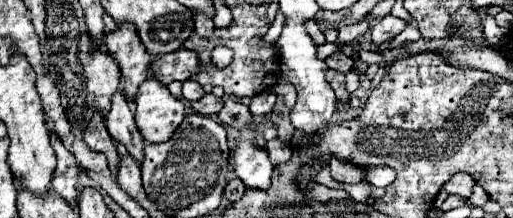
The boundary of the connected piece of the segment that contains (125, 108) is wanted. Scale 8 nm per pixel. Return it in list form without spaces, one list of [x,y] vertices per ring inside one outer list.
[[[118,89],[118,93],[114,93],[114,101],[110,107],[110,113],[106,113],[106,129],[110,131],[110,135],[124,143],[128,153],[142,161],[144,157],[144,139],[134,123],[134,115],[130,111],[130,103],[126,101],[122,89]]]

